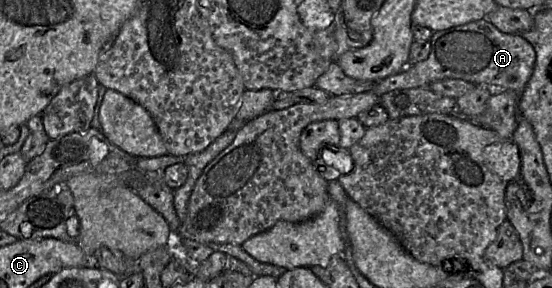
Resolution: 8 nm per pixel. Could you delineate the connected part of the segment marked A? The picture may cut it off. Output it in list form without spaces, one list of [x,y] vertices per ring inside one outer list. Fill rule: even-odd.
[[[486,18],[434,32],[430,42],[431,51],[425,60],[377,81],[373,93],[381,97],[392,90],[429,87],[436,81],[460,79],[488,85],[493,90],[512,90],[520,98],[536,63],[535,50],[525,38],[499,31]]]

